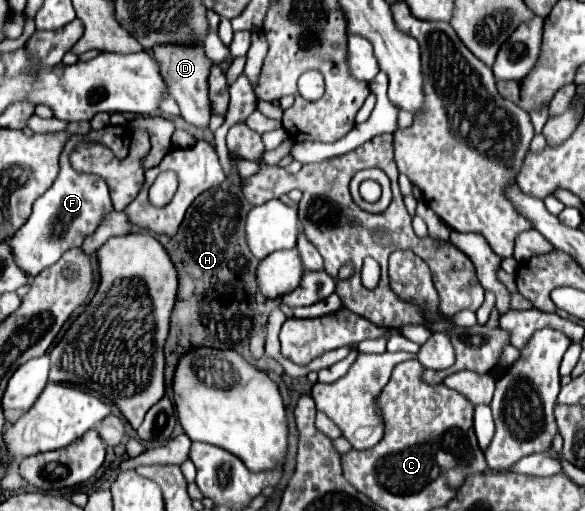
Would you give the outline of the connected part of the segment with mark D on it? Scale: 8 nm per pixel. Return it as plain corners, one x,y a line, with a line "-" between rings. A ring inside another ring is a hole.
163,44
153,48
155,58
161,62
161,70
165,72
167,86
171,88
171,96
177,100
181,108
181,116
187,124
195,128
209,128
209,118
213,114
209,106
209,68
211,60
205,56
201,44

